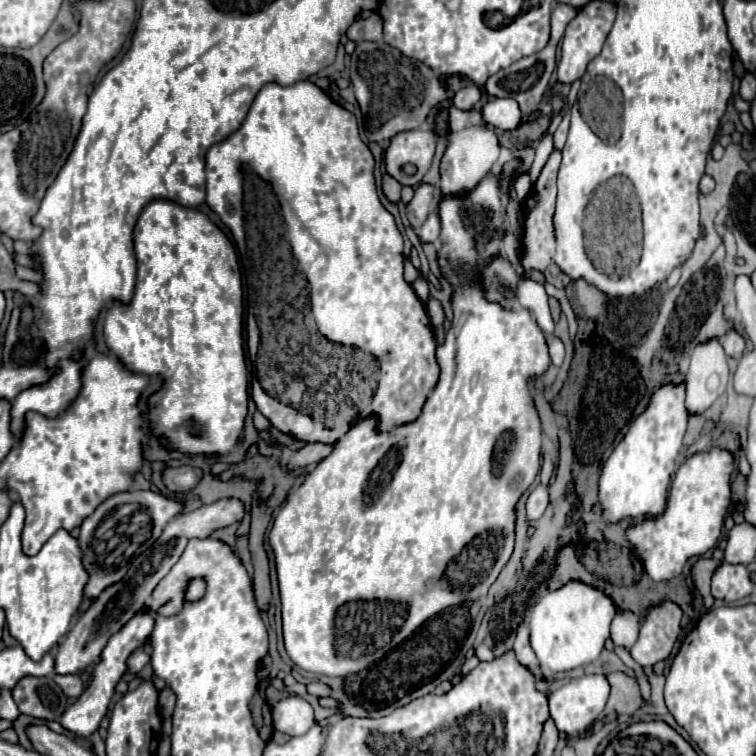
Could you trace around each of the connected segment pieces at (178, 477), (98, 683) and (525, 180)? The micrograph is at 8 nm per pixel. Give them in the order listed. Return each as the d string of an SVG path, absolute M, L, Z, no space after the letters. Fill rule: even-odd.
M183 464L177 468L165 468L163 470L163 484L171 492L189 492L197 484L199 476L201 476L201 470L189 466L189 464Z
M139 612L135 618L131 618L125 628L121 632L117 632L113 638L109 638L103 654L101 654L101 662L95 666L95 672L93 672L93 682L89 684L89 688L85 688L85 692L79 696L79 700L61 716L59 724L73 732L73 736L77 740L83 740L83 738L89 738L101 724L103 716L107 714L107 706L109 706L109 700L115 692L115 684L119 682L119 678L125 674L127 670L127 658L129 654L137 648L137 646L143 646L145 640L149 638L151 630L153 630L153 616L147 616L145 612Z
M525 172L521 174L517 178L514 186L518 196L518 202L520 206L522 207L522 203L526 199L526 197L529 195L531 191L531 187L532 187L529 172Z

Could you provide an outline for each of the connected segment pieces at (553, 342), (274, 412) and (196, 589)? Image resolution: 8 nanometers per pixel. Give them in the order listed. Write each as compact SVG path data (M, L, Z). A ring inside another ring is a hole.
M547 338L547 344L549 344L549 354L551 354L551 362L555 366L561 366L563 364L563 356L565 356L565 350L563 350L563 344L559 338Z
M253 379L251 387L251 399L255 400L259 412L283 434L291 434L293 438L301 442L321 442L321 444L333 444L337 442L345 430L323 430L321 424L315 424L313 418L307 414L295 412L291 406L277 402L275 398L267 396L257 379Z
M197 578L197 580L193 580L193 582L189 584L185 598L187 598L187 600L199 600L199 598L203 596L203 592L205 592L205 582Z

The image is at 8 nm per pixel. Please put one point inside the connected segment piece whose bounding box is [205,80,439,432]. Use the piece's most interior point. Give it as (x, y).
(297, 173)

